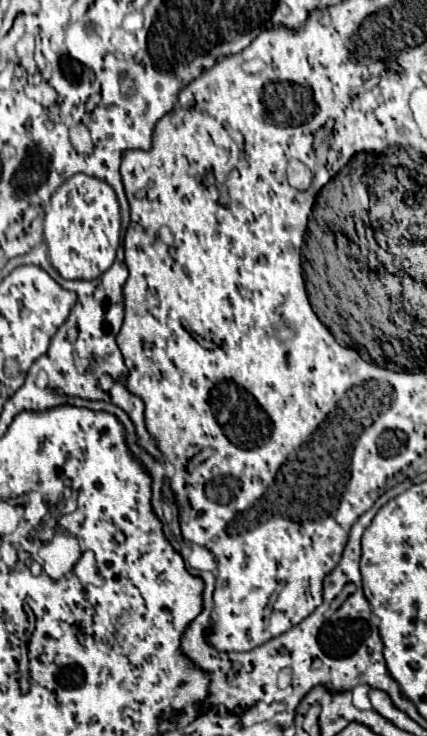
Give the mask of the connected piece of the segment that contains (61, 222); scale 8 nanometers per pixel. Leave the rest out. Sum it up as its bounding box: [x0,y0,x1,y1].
[44,175,121,281]

